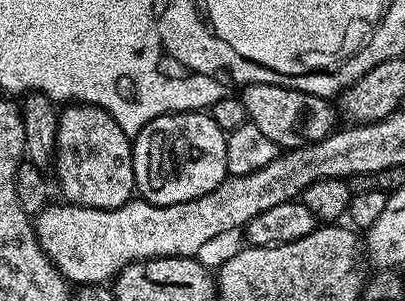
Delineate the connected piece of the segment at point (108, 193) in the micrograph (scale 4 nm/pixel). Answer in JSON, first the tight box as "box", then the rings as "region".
{"box":[53,104,135,210],"region":[[[66,104],[58,115],[58,131],[56,132],[56,148],[54,149],[53,169],[58,169],[58,186],[67,203],[101,210],[115,210],[135,197],[134,165],[132,164],[132,138],[127,131],[120,128],[107,110],[98,106],[85,104]]]}

